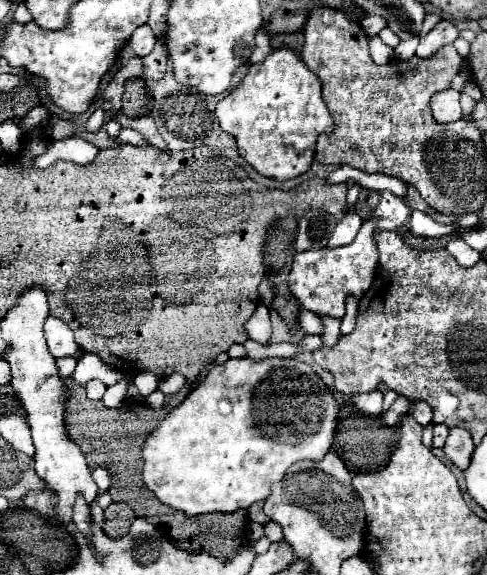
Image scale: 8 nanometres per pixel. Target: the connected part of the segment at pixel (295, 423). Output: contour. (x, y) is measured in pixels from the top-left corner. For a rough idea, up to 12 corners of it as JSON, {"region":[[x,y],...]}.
{"region":[[306,362],[214,364],[144,444],[188,516],[270,496],[334,446]]}

